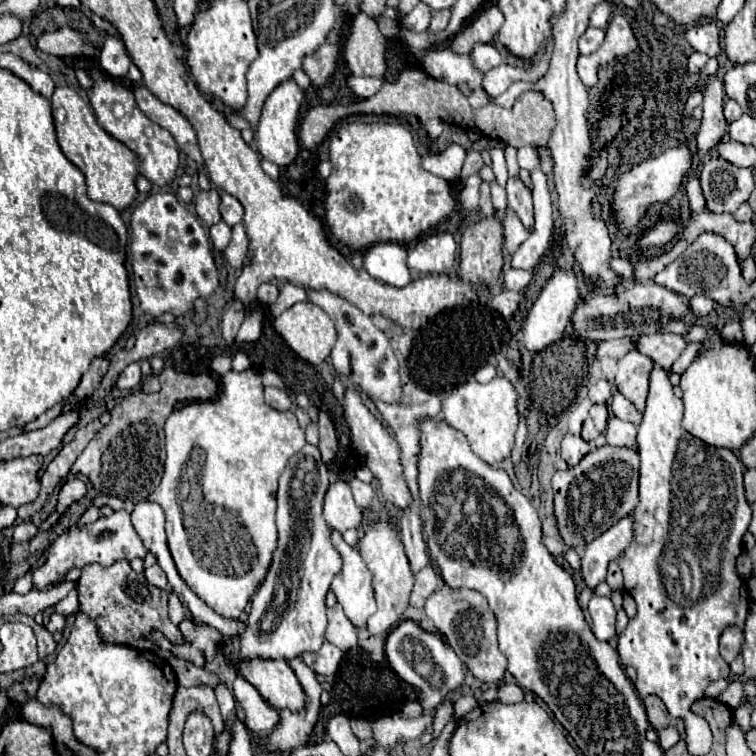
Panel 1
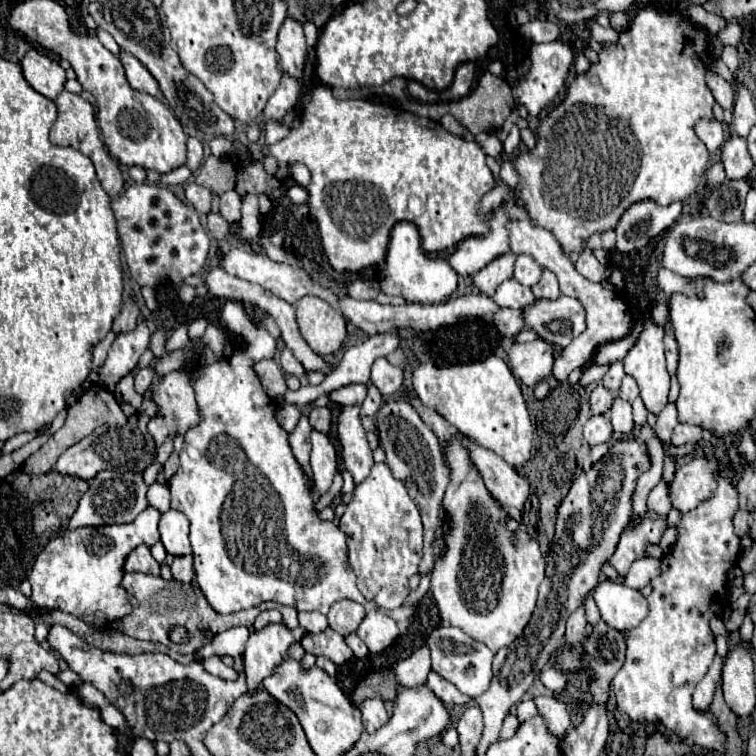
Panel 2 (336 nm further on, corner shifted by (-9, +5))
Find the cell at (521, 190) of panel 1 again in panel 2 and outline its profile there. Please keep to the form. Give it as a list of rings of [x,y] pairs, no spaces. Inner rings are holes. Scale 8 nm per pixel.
[[[543,271],[543,277],[537,285],[531,287],[533,289],[533,295],[535,299],[557,299],[561,295],[559,291],[559,283],[557,283],[557,277],[551,273],[551,271]]]

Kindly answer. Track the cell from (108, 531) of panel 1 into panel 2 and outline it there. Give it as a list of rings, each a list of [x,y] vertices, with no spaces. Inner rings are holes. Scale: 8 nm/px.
[[[147,507],[133,523],[101,525],[61,531],[37,555],[29,583],[33,587],[31,601],[37,607],[59,609],[71,613],[95,629],[111,629],[111,625],[133,611],[127,591],[121,587],[123,565],[137,545],[155,545],[159,541],[159,517],[155,507]]]

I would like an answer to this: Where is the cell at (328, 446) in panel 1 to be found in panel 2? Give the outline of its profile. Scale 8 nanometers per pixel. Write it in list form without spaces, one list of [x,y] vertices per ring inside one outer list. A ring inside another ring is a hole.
[[[313,407],[309,411],[309,423],[313,429],[321,433],[329,433],[331,429],[331,411],[327,407]]]

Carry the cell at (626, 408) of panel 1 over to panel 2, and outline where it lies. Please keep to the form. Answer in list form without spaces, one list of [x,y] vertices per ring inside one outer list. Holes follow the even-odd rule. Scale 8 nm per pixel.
[[[625,375],[623,379],[623,385],[619,389],[619,395],[627,401],[633,401],[635,397],[639,397],[639,387],[637,387],[637,381],[631,377],[631,375]]]

